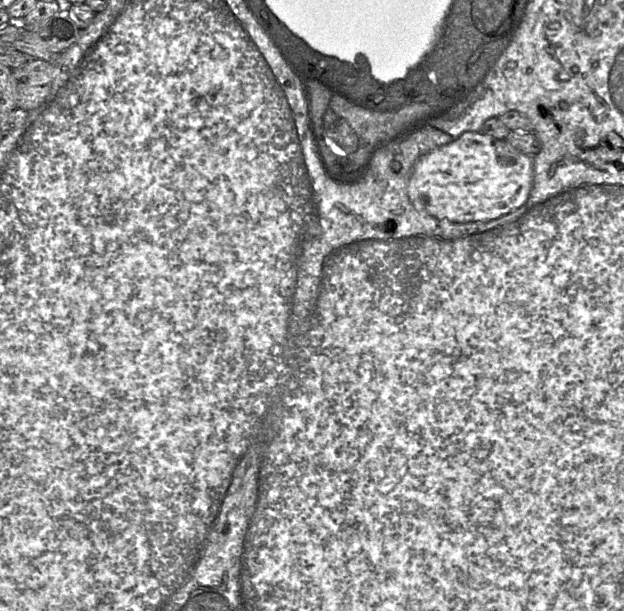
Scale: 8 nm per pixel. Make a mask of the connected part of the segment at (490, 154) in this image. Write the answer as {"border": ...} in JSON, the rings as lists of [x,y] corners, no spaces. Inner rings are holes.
{"border":[[[467,132],[453,139],[448,145],[422,156],[414,166],[408,196],[418,211],[456,223],[483,222],[503,217],[526,202],[533,184],[532,156],[516,150],[505,140],[481,132]]]}

